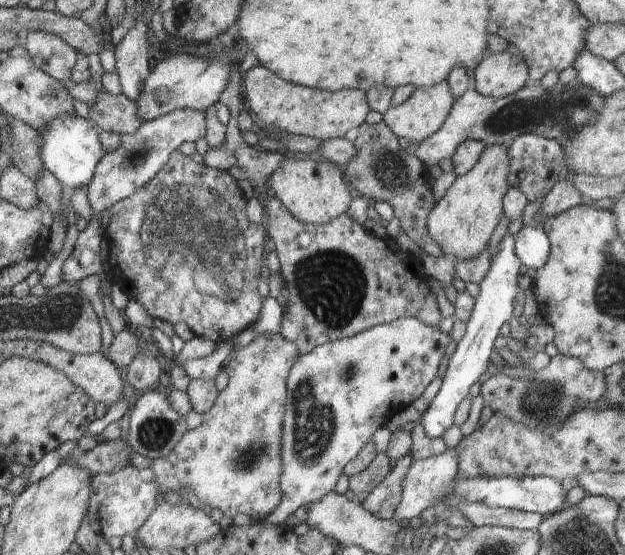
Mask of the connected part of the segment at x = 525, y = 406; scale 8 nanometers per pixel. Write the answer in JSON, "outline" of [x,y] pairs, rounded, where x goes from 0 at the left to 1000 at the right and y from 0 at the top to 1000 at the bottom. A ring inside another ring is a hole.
{"outline":[[[893,636],[882,643],[874,661],[851,667],[845,679],[816,679],[803,670],[784,677],[770,690],[766,712],[771,714],[774,730],[781,730],[790,744],[814,751],[829,766],[867,782],[883,782],[910,750],[931,737],[922,733],[922,724],[950,728],[963,719],[970,695],[963,670],[941,665],[925,645]]]}

